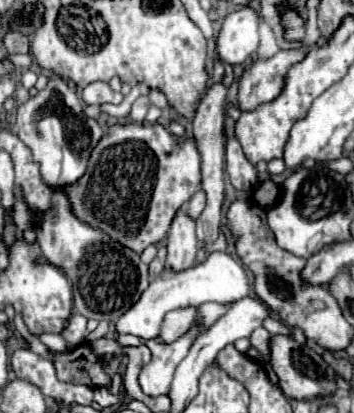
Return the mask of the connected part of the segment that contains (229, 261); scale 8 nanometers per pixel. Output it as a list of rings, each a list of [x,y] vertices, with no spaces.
[[[211,253],[207,261],[203,261],[201,265],[193,265],[183,271],[165,267],[163,273],[155,281],[151,281],[151,285],[143,291],[141,299],[125,315],[121,315],[121,319],[117,321],[117,331],[133,333],[143,339],[151,339],[159,335],[165,315],[173,309],[197,307],[207,301],[235,303],[247,297],[249,291],[251,291],[251,277],[249,277],[249,271],[243,267],[243,263],[235,261],[227,253]]]

